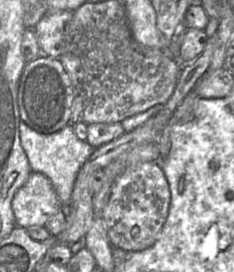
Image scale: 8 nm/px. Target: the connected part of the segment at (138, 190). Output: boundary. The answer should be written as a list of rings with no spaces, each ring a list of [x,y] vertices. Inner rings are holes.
[[[141,162],[124,170],[115,180],[109,200],[101,212],[111,245],[126,251],[151,247],[168,217],[170,200],[168,181],[157,162]]]

